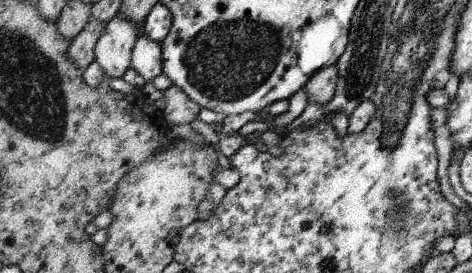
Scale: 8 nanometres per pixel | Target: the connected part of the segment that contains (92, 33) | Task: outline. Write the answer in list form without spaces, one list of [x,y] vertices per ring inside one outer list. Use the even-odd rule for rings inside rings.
[[[91,18],[85,28],[74,37],[66,59],[84,71],[96,59],[97,41],[104,31],[104,23]]]

